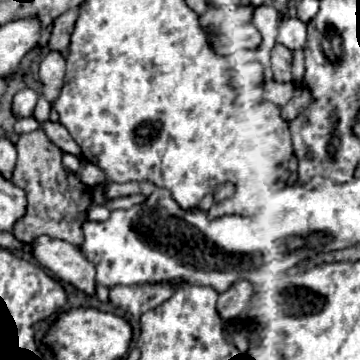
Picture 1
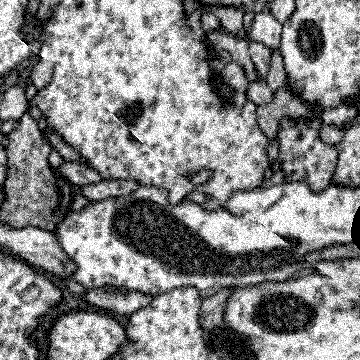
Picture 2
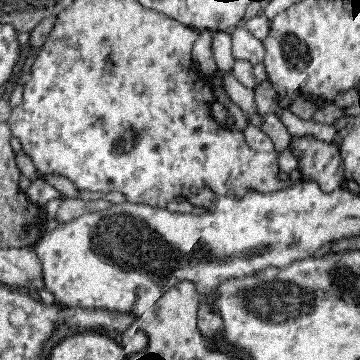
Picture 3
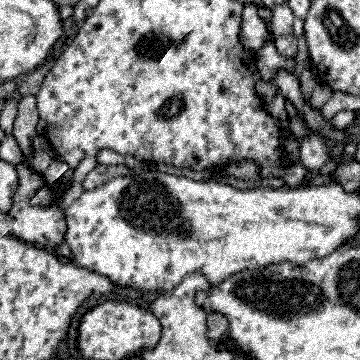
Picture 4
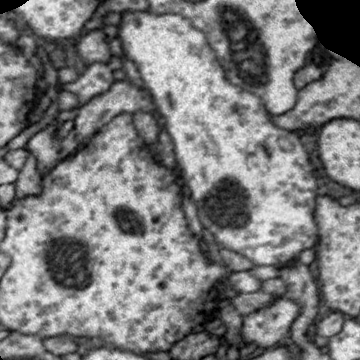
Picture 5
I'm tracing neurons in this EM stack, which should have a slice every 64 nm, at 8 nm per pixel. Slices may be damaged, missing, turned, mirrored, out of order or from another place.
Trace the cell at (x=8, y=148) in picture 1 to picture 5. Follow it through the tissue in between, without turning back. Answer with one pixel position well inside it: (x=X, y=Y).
(x=265, y=327)

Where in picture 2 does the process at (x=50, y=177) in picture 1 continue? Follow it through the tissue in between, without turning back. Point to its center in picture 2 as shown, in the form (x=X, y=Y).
(x=34, y=194)

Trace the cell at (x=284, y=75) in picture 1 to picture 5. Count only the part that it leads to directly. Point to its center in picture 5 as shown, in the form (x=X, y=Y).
(x=16, y=157)

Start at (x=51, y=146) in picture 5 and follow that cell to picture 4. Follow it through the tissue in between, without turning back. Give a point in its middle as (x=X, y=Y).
(x=267, y=60)

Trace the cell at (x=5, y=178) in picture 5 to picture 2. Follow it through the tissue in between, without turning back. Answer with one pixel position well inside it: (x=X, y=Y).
(x=265, y=30)

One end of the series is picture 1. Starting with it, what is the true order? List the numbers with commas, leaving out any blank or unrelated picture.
1, 2, 3, 4, 5

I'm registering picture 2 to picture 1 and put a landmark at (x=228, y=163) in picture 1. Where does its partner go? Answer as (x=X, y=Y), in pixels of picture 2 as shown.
(x=203, y=153)

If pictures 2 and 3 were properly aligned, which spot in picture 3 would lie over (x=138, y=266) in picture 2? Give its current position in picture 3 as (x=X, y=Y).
(x=124, y=283)

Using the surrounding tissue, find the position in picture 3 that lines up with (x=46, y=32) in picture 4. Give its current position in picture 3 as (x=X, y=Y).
(x=12, y=54)

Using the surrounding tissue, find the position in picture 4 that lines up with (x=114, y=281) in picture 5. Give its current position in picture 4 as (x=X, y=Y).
(x=120, y=80)

